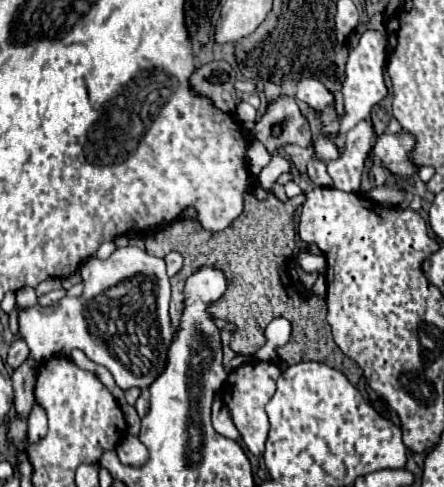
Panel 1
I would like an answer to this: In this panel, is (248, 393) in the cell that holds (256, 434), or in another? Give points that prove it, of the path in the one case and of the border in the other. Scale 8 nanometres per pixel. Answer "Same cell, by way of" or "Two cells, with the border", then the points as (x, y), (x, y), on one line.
Same cell, by way of (255, 415)

